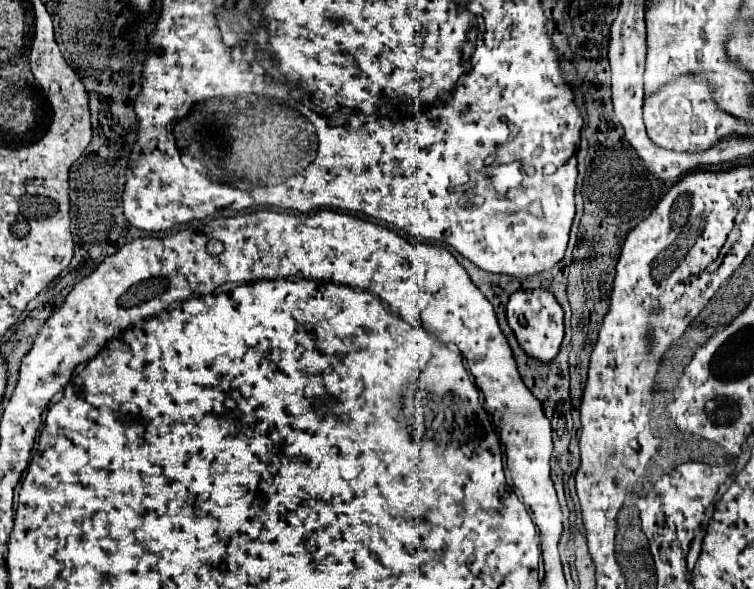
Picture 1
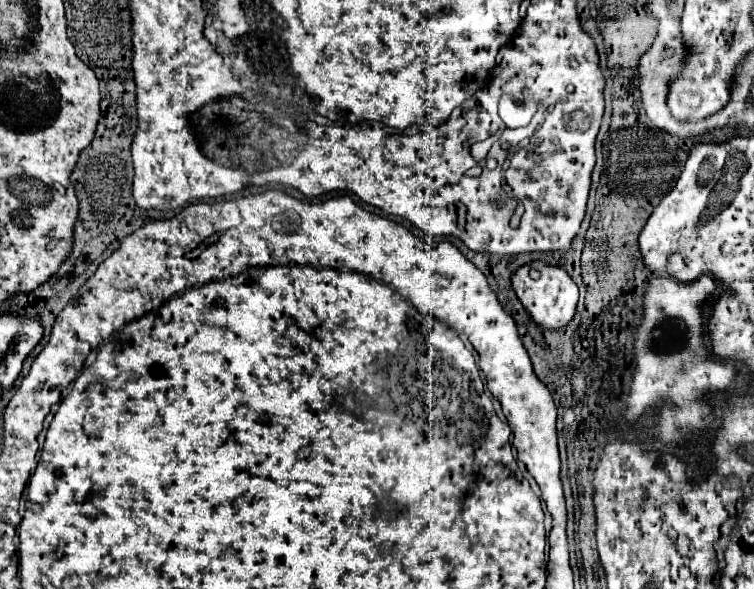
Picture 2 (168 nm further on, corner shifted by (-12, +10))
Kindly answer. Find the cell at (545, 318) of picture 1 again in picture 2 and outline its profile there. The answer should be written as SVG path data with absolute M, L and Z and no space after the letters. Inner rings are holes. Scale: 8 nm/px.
M532 261L528 265L522 265L512 275L512 289L518 295L520 303L526 307L526 311L532 315L532 319L546 329L562 327L574 317L578 303L578 287L570 279L570 275L556 265L548 265L544 261Z

